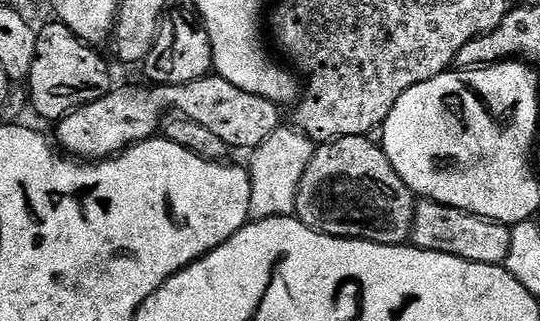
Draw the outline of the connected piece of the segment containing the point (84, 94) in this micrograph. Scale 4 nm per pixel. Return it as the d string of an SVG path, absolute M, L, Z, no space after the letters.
M52 22L38 29L29 85L31 104L41 119L58 122L81 106L89 106L89 102L97 102L111 92L111 72L95 52L98 51L92 45L86 44L61 23Z

